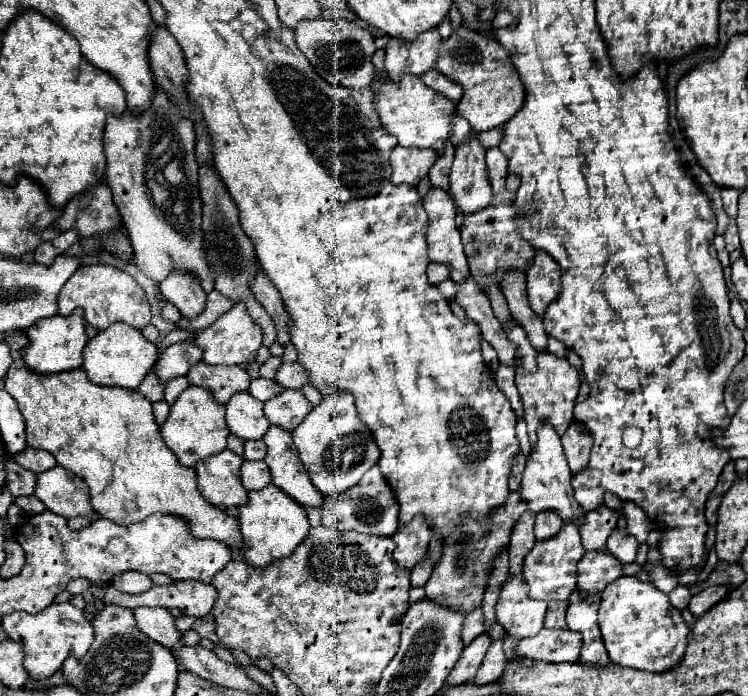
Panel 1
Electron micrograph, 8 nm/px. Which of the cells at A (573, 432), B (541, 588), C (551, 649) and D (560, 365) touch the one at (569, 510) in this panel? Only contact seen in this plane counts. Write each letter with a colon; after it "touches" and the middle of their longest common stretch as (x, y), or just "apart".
A: touches (566, 457)
B: touches (571, 521)
C: apart
D: touches (547, 423)

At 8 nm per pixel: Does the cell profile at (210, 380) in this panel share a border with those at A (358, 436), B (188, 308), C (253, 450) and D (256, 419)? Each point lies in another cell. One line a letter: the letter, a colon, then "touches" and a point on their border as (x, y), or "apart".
A: apart
B: apart
C: apart
D: touches (234, 393)

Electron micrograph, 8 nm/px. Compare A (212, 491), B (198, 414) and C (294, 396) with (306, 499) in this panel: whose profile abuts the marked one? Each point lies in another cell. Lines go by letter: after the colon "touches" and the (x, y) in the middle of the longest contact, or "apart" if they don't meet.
A: apart
B: apart
C: touches (281, 426)

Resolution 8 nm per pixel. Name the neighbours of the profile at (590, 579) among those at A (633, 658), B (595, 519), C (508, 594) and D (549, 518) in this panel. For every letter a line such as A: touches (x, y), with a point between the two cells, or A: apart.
A: touches (611, 582)
B: touches (595, 549)
C: apart
D: apart

